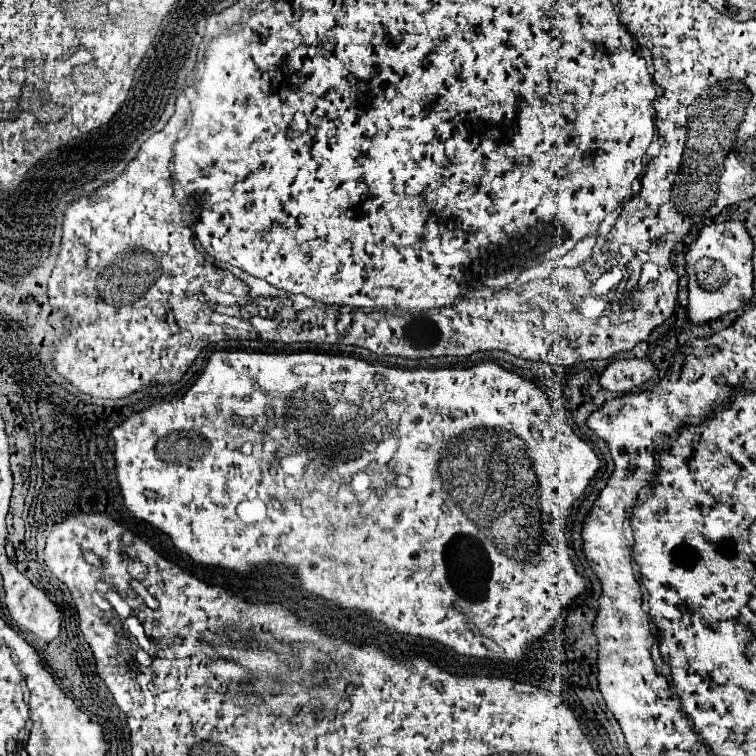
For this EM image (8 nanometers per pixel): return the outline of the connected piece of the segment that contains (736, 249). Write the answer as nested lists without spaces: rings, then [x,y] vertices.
[[[719,222],[703,226],[685,254],[685,270],[689,274],[687,314],[693,324],[707,324],[719,316],[743,308],[753,296],[753,238],[747,228],[737,222]]]

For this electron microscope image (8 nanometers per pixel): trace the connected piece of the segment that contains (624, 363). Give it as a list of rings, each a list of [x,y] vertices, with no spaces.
[[[617,360],[605,368],[605,372],[599,376],[599,382],[603,388],[611,392],[629,392],[635,388],[641,388],[647,380],[655,376],[655,368],[651,360]]]

